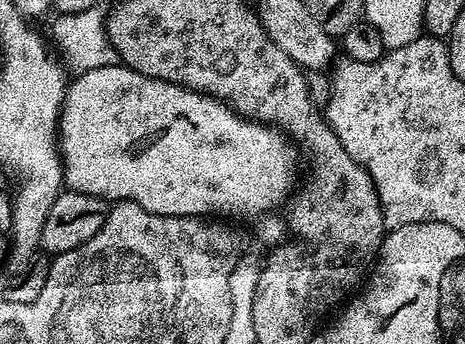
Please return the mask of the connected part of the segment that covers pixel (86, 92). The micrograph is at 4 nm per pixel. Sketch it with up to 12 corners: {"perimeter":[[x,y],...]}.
{"perimeter":[[122,65],[68,82],[63,182],[173,217],[284,206],[301,155]]}

